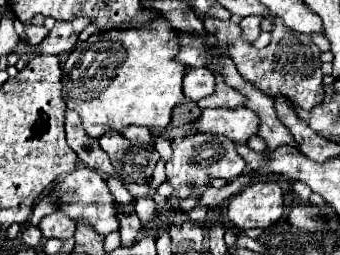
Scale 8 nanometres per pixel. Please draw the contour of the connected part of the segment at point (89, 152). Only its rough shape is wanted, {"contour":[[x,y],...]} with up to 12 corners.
{"contour":[[65,112],[67,144],[87,168],[116,175],[99,140],[87,136],[79,116]]}

